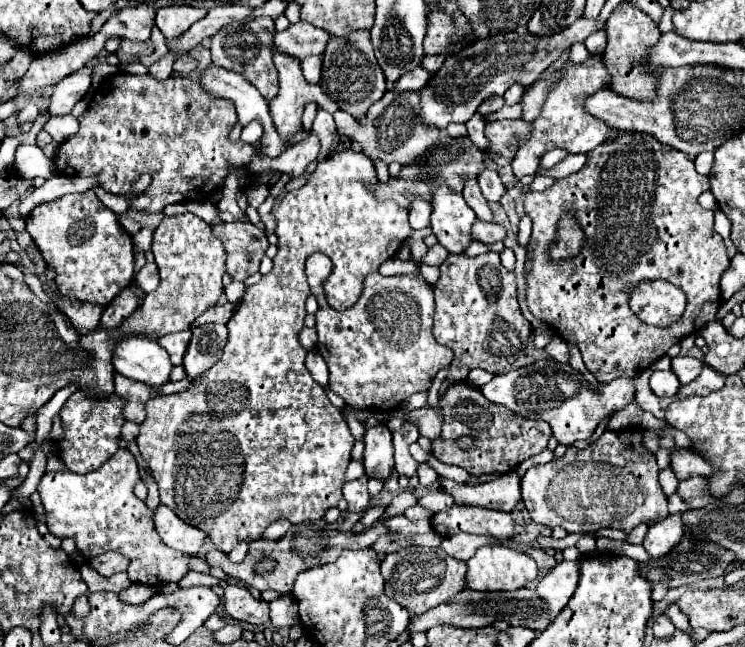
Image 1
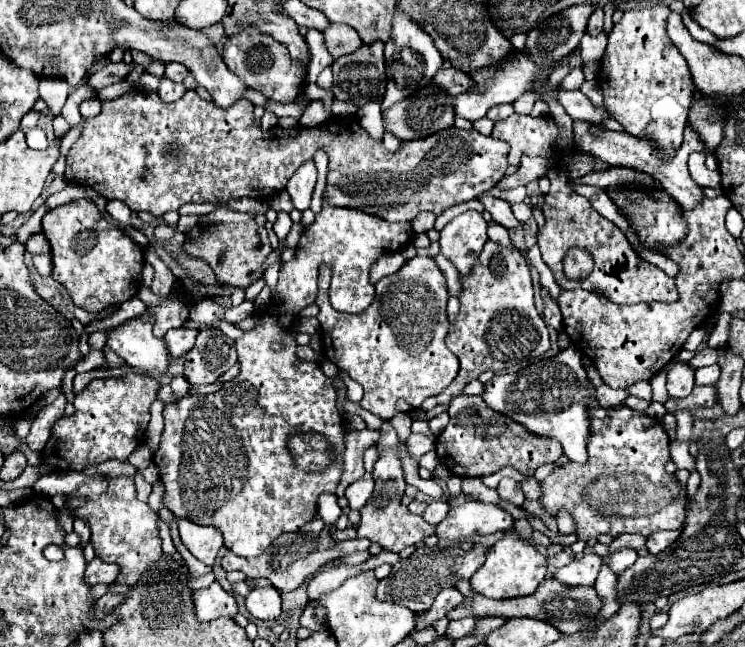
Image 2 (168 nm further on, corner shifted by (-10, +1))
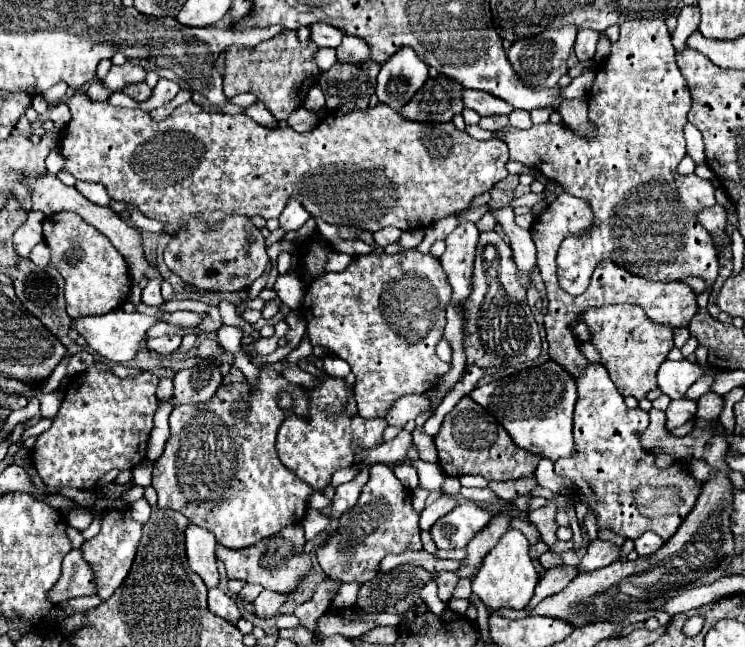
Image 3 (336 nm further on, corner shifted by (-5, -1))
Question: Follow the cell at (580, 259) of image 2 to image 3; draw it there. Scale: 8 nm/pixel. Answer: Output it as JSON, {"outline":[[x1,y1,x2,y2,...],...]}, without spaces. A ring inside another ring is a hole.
{"outline":[[656,18,656,20,630,20,630,22,624,22,620,26,620,38,618,42,612,44,612,52,608,56,608,60,598,68,596,72,596,78,594,78,594,86,592,90,588,92,588,104,590,104,590,110,588,110,588,116,590,116,590,122,594,124,594,128,598,128,598,136,594,140,582,140,580,136,574,136,574,132,570,132,570,128,566,128,566,124,552,124,552,122,546,122,546,124,540,124,540,126,532,126,530,130,516,130,512,126,506,126,504,132,500,138,508,144,510,148,510,160,518,160,522,162,524,166,528,168,538,168,548,180,560,184,564,188,564,192,576,196,576,198,584,198,590,208,592,208,592,214,594,214,594,224,590,228,590,232,584,232,582,236,568,236,560,250,558,250,558,280,560,280,560,286,570,294,570,296,578,296,582,292,586,292,588,284,590,284,590,278,592,278,592,272,594,268,602,262,602,260,610,260,614,264,618,264,620,268,626,268,630,274,636,274,636,276,642,276,642,278,648,278,648,280,654,280,654,282,678,282,678,280,684,280,688,276,698,276,702,280,706,280,708,288,696,296,696,302,700,308,706,308,706,302,710,298,710,292,712,292,712,284,716,282,718,278,718,252,714,248,714,242,712,242,712,236,706,232,706,228,702,228,698,224,698,220,694,220,694,216,698,216,698,212,702,208,710,208,716,204,714,200,714,186,712,182,708,180,702,180,698,178,696,174,690,174,690,176,680,176,676,172,676,166,680,164,680,160,686,156,686,140,684,140,684,126,686,126,686,116,688,116,688,110,692,106,692,98,690,98,690,90,688,90,688,84,686,80,682,78,680,74,680,68,676,64,676,50,670,42,670,34,668,34,668,28,664,24,662,18]]}

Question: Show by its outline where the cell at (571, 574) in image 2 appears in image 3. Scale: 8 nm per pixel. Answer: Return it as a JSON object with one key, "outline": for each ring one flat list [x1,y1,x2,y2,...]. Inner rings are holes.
{"outline":[[596,538,594,542,590,542,588,546,588,554,582,558,578,570,580,572,594,572,598,568,604,568,612,562,616,562,620,558,620,548,608,540,600,540]]}

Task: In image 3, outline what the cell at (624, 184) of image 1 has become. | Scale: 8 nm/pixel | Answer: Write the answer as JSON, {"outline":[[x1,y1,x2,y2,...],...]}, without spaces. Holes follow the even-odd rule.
{"outline":[[634,304,590,308,580,316,580,320,586,322,594,332,592,344,600,350,602,364,622,396,634,396,636,400,642,400,650,390,658,388,656,372,674,346,670,326,650,322,644,310]]}

